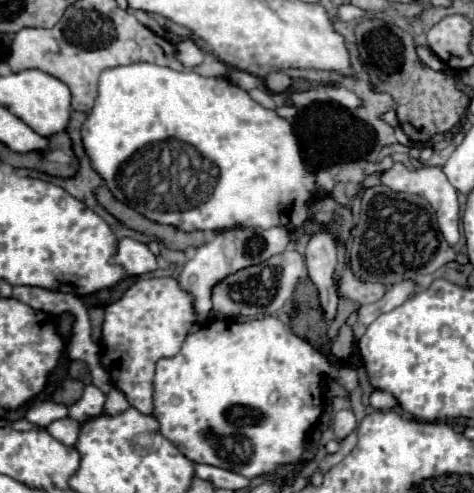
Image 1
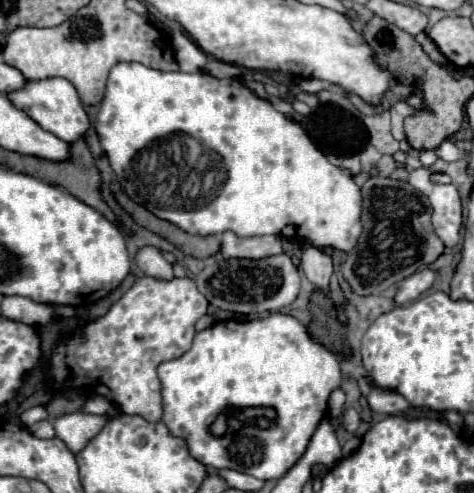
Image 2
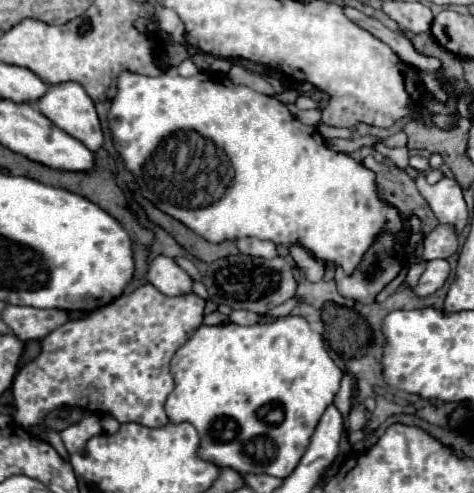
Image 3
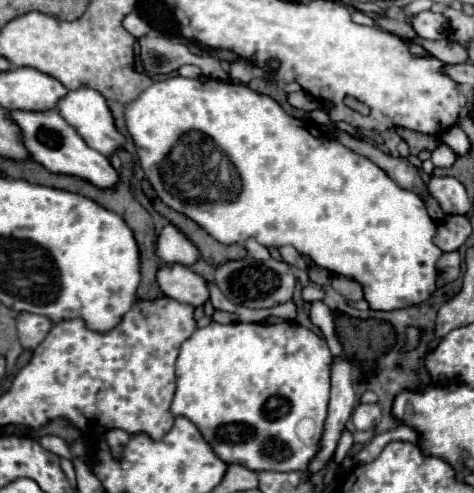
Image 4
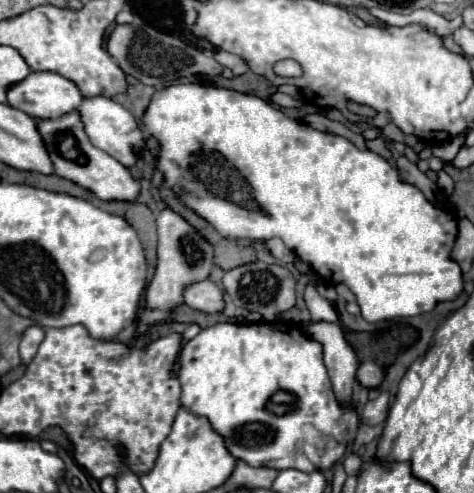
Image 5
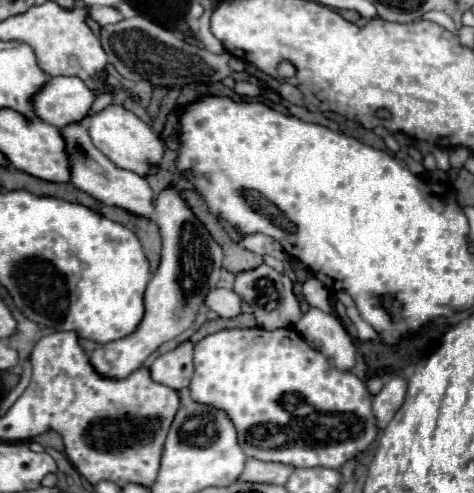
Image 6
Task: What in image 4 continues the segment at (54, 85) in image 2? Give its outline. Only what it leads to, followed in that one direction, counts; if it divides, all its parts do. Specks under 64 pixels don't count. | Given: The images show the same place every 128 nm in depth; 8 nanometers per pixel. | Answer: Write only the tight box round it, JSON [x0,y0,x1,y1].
[56,88,124,156]

